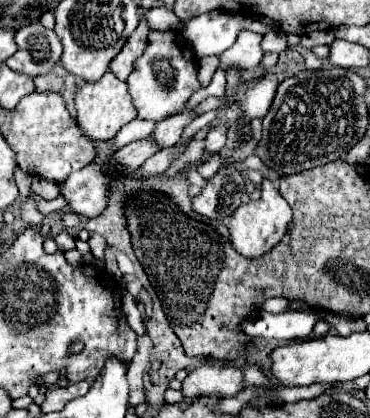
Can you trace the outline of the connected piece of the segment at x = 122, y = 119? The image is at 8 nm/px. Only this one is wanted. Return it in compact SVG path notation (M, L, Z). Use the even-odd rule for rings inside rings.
M105 72L105 76L97 82L85 82L75 92L75 108L77 108L77 124L87 138L93 140L109 140L137 116L127 92L127 84L121 82L113 72Z

